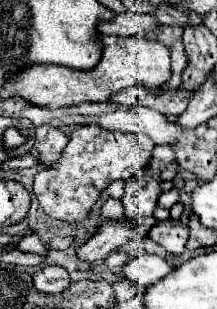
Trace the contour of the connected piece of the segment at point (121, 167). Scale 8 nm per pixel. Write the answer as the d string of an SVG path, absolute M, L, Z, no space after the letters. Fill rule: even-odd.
M95 124L79 126L77 130L73 130L71 140L63 150L63 156L49 168L35 174L33 192L45 214L69 222L83 220L89 208L99 198L101 190L107 188L107 184L113 180L133 178L149 162L153 148L155 142L143 134L107 132ZM49 182L57 182L59 186L49 186Z

